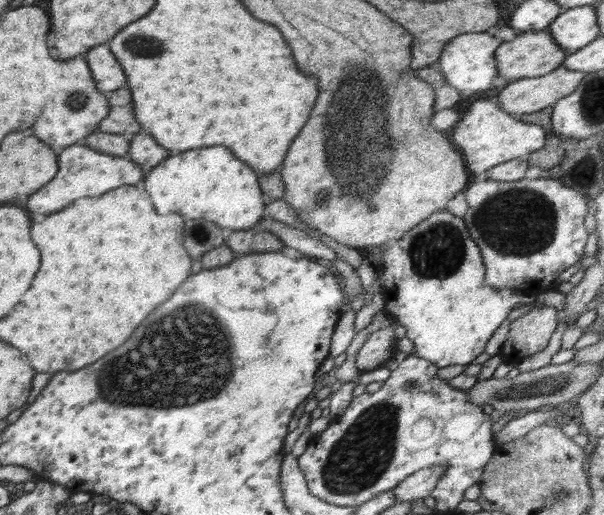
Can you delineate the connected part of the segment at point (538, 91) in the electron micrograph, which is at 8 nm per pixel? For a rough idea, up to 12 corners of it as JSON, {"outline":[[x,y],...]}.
{"outline":[[561,65],[509,81],[495,99],[523,118],[577,89],[585,72]]}

